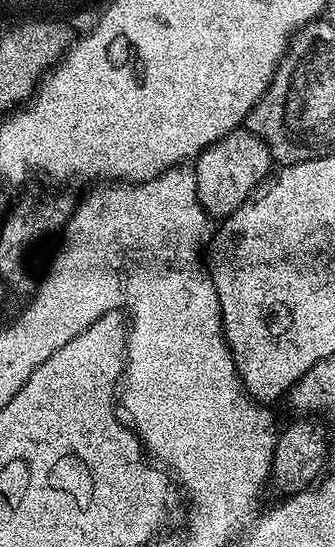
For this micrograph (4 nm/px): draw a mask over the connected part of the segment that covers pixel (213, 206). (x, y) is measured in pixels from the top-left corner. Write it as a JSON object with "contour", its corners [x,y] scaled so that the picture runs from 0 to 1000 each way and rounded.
{"contour":[[[713,234],[681,241],[645,263],[606,274],[576,298],[585,351],[597,373],[630,400],[675,399],[749,355],[767,340],[812,316],[812,291],[788,256],[776,256],[749,238]]]}

